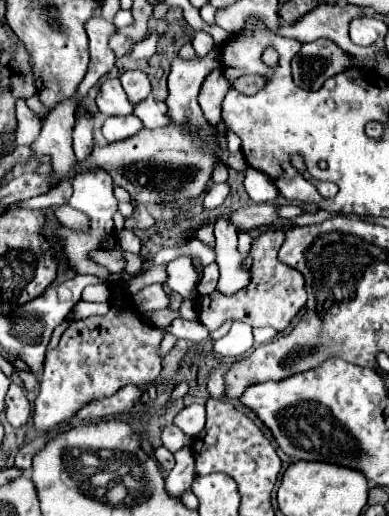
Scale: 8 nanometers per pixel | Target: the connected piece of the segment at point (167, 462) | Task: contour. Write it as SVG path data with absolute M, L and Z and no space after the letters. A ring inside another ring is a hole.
M158 447L156 449L156 453L154 453L154 457L156 457L156 461L160 463L160 467L162 469L166 469L166 471L172 471L172 467L174 467L174 455L166 449L166 447Z

